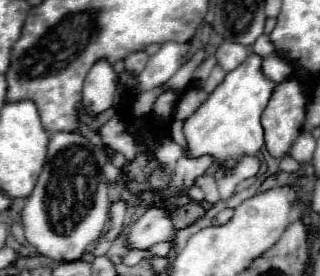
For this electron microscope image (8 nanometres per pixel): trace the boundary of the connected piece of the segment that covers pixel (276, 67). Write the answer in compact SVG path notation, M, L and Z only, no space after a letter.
M269 56L269 58L265 58L263 64L261 64L261 72L263 72L265 78L275 80L275 82L281 82L281 80L285 80L285 76L289 76L291 68L289 68L289 64L285 64L283 60Z

